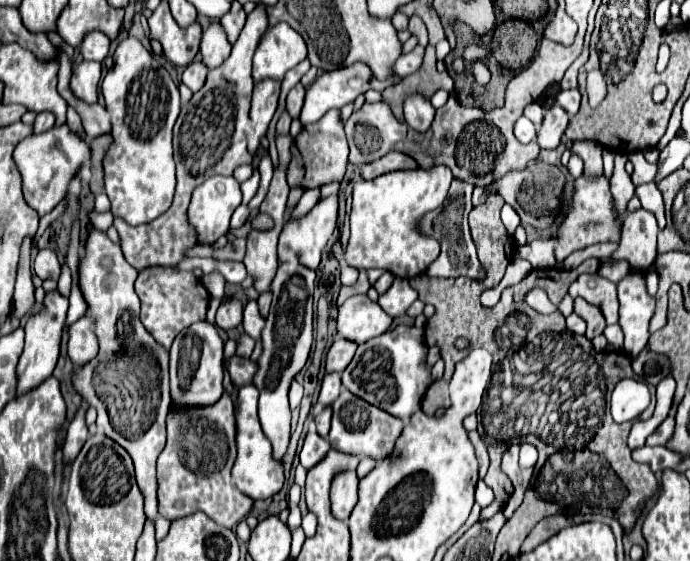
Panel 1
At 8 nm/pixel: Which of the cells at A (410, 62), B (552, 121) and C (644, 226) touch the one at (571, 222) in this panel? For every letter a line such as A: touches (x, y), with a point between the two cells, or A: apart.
A: apart
B: apart
C: touches (621, 231)

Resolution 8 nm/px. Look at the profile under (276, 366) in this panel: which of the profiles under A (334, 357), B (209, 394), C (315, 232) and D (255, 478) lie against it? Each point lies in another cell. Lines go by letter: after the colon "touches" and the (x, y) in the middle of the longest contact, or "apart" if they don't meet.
A: apart
B: apart
C: touches (299, 262)
D: touches (261, 427)

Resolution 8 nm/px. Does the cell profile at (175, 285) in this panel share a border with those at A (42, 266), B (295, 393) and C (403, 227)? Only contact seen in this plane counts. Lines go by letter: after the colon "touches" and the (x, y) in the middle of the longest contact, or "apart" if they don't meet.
A: apart
B: apart
C: apart

